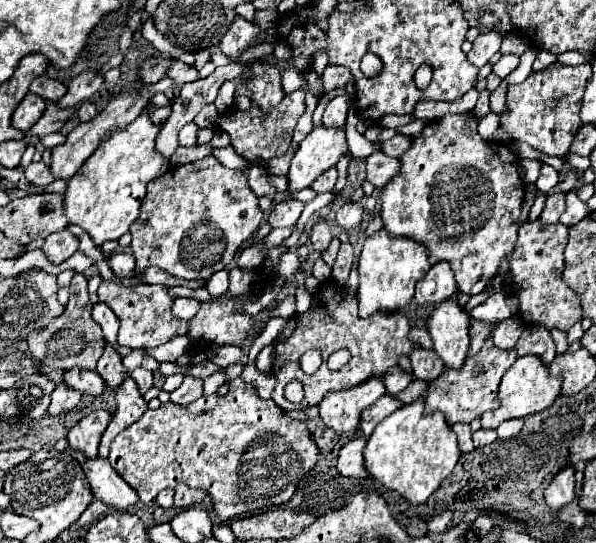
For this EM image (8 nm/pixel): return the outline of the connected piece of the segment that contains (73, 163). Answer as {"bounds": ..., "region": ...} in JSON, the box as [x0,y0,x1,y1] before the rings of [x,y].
{"bounds":[51,77,173,181],"region":[[[165,77],[163,81],[157,81],[155,85],[145,85],[139,93],[137,91],[129,91],[129,93],[121,93],[117,97],[113,97],[109,101],[109,105],[97,115],[93,117],[91,121],[87,123],[81,123],[77,125],[69,135],[67,135],[67,141],[63,145],[57,145],[51,149],[51,173],[55,179],[63,179],[63,181],[69,181],[79,169],[81,165],[85,163],[85,159],[89,159],[93,155],[93,151],[105,141],[105,137],[111,133],[111,131],[119,131],[119,129],[125,129],[131,121],[135,121],[141,113],[141,109],[147,105],[147,101],[157,93],[157,91],[165,91],[173,85],[173,81],[169,77]]]}

